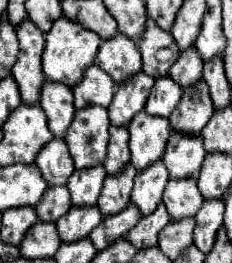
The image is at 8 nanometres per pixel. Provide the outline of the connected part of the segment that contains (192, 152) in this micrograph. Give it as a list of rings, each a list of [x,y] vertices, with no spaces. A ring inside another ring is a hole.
[[[171,135],[163,153],[163,163],[171,179],[187,179],[199,175],[205,155],[207,153],[203,151],[201,137],[179,139],[179,135]]]

